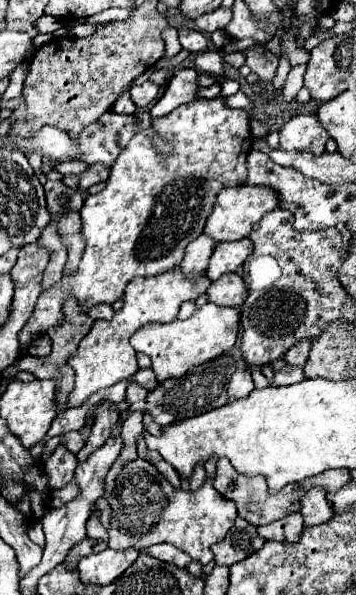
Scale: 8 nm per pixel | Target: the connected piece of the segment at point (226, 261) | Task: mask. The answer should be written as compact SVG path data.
M239 239L239 241L231 241L231 243L217 243L213 255L211 255L211 263L207 267L207 277L211 281L219 279L225 273L237 271L243 261L251 255L253 251L253 243L251 239Z

